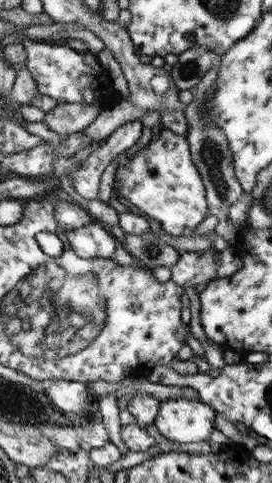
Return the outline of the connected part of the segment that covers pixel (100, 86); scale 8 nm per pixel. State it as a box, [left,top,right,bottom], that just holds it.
[20,36,121,109]

